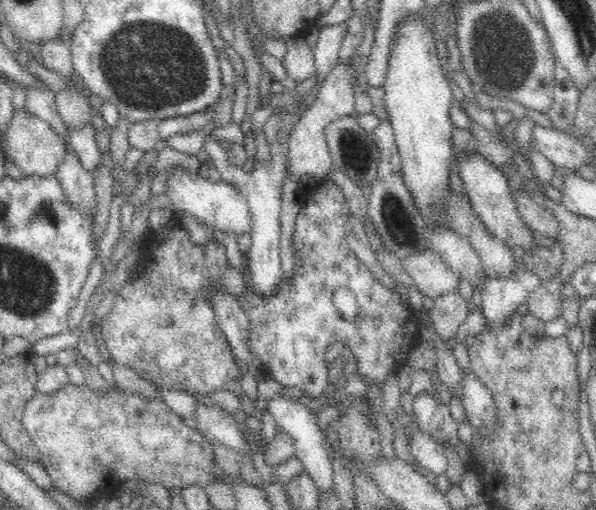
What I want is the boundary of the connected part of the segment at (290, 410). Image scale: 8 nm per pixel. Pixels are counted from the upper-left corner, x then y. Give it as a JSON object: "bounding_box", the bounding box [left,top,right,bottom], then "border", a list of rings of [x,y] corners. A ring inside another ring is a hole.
{"bounding_box":[266,396,336,494],"border":[[[275,396],[269,400],[266,409],[273,415],[274,420],[281,424],[281,428],[285,432],[289,432],[289,436],[295,440],[295,455],[305,465],[306,473],[314,481],[318,492],[320,494],[336,493],[333,481],[333,465],[328,460],[324,450],[322,433],[316,423],[317,417],[314,416],[314,413],[309,408],[299,404],[297,399],[281,398],[280,396]]]}

